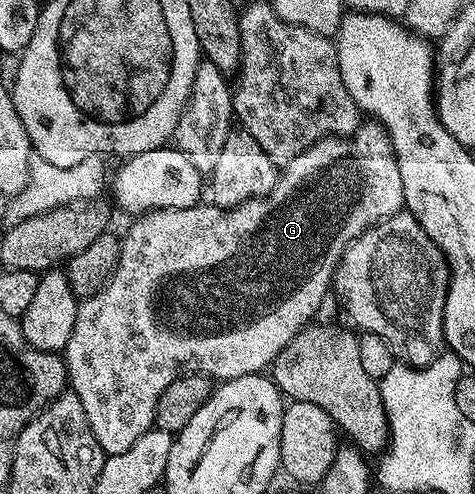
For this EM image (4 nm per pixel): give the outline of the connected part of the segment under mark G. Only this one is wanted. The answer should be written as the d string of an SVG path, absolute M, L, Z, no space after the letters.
M364 121L353 135L319 139L317 143L298 153L279 172L274 189L268 195L230 209L197 205L186 209L158 209L139 216L133 222L136 224L128 232L123 232L118 265L106 285L89 299L79 300L74 317L74 333L70 333L70 341L62 352L62 358L68 367L70 389L78 397L78 401L82 401L82 409L86 409L86 421L90 421L90 429L105 456L126 453L126 449L130 449L130 445L134 445L134 441L138 441L142 433L153 430L155 407L162 391L181 375L203 373L223 381L263 372L278 357L278 353L282 353L282 349L290 345L293 337L315 320L312 318L319 313L324 298L330 295L336 266L340 264L345 247L351 245L363 231L367 231L375 223L381 223L403 210L402 173L398 173L398 161L390 137L380 123Z

